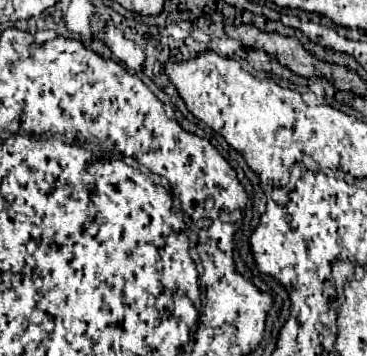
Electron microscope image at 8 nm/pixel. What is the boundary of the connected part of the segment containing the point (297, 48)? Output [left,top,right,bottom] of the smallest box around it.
[225,26,317,76]

